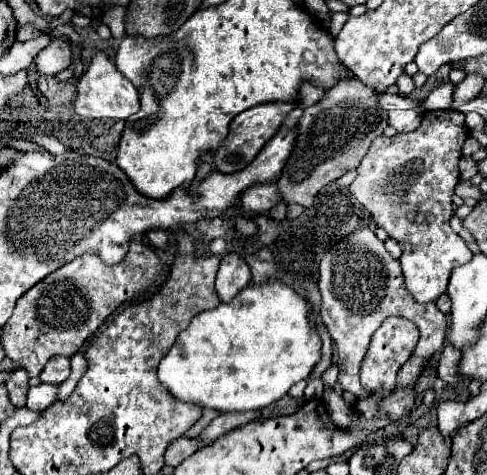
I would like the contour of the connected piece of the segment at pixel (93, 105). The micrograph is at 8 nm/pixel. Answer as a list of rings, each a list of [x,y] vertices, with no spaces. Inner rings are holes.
[[[97,54],[91,60],[89,70],[79,78],[77,88],[79,88],[79,92],[75,98],[75,114],[79,114],[81,118],[127,120],[131,114],[135,114],[139,110],[137,88],[133,88],[133,84],[129,80],[125,80],[125,76],[121,76],[121,72],[117,72],[115,64],[111,64],[105,54]]]

